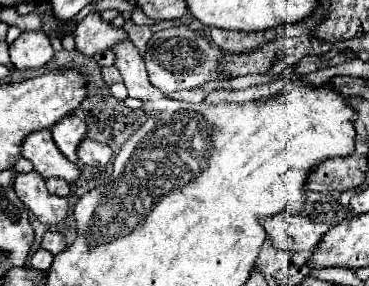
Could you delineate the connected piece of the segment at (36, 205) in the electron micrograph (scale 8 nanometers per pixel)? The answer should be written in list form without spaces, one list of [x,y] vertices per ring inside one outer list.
[[[38,172],[30,174],[18,174],[16,192],[20,194],[20,200],[26,204],[26,208],[38,218],[38,222],[46,226],[64,226],[68,214],[70,214],[70,204],[68,198],[60,198],[48,192],[44,178]]]

